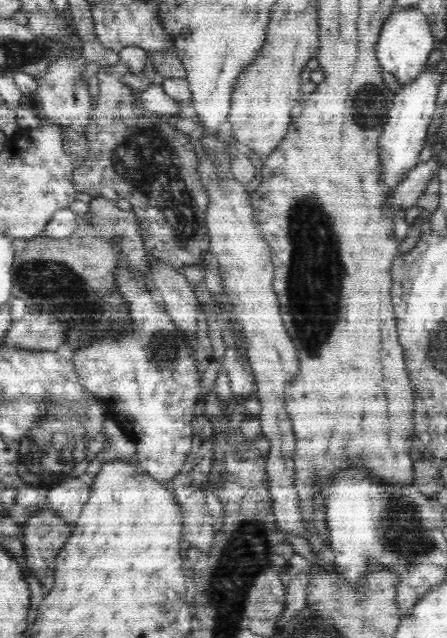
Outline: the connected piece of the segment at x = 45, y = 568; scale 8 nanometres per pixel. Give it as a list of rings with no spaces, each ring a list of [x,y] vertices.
[[[49,508],[41,509],[23,525],[25,563],[44,589],[53,588],[57,555],[74,529],[75,524],[68,523]]]

